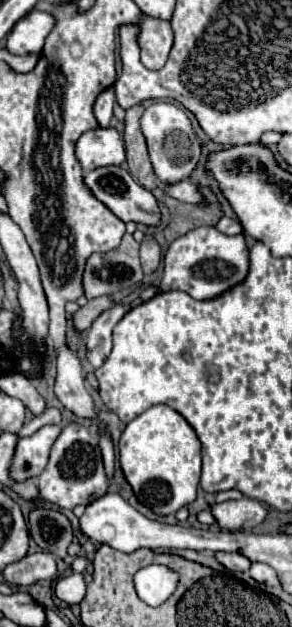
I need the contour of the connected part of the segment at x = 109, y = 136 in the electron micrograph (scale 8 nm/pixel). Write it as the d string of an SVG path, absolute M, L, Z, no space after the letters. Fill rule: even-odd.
M114 127L86 131L76 143L76 157L84 171L106 165L122 165L126 161L124 139Z

